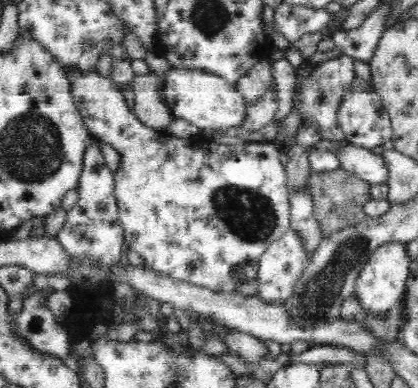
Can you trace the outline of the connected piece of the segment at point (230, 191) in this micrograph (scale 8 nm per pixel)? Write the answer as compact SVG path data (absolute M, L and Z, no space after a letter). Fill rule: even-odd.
M96 70L92 72L72 72L70 79L70 93L72 93L73 102L76 103L84 130L88 131L89 136L100 139L102 143L111 144L120 156L122 156L121 168L113 174L114 178L114 194L118 203L118 214L125 232L125 244L128 248L138 253L145 262L145 266L153 271L176 279L182 283L190 283L197 287L208 288L210 291L226 292L232 294L235 291L236 284L243 282L239 280L238 268L247 266L248 263L256 263L260 260L265 250L279 238L282 238L286 231L291 230L291 211L289 208L289 190L286 187L288 177L286 177L285 167L280 161L280 150L268 141L248 141L244 144L236 144L236 146L226 146L226 144L216 144L210 136L198 134L189 138L177 138L168 135L167 132L156 131L150 125L138 119L136 113L128 107L126 98L111 79L100 76Z

